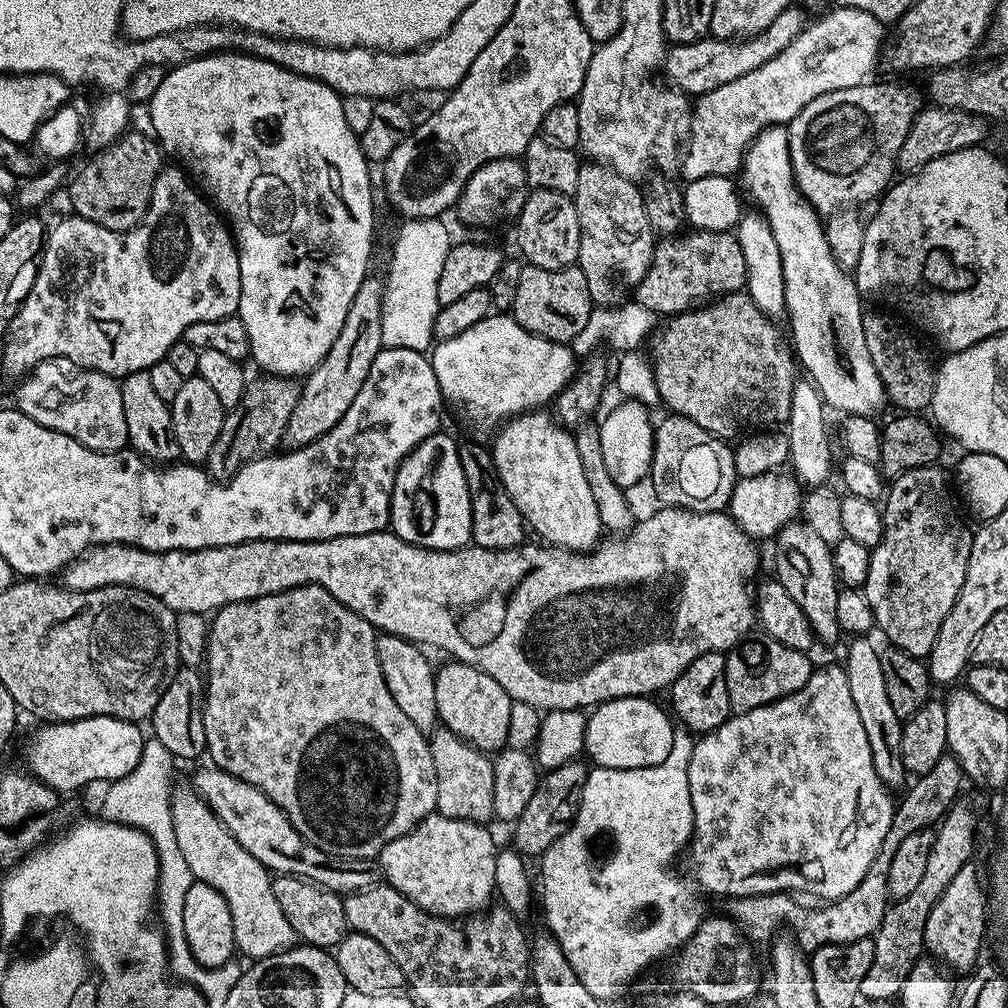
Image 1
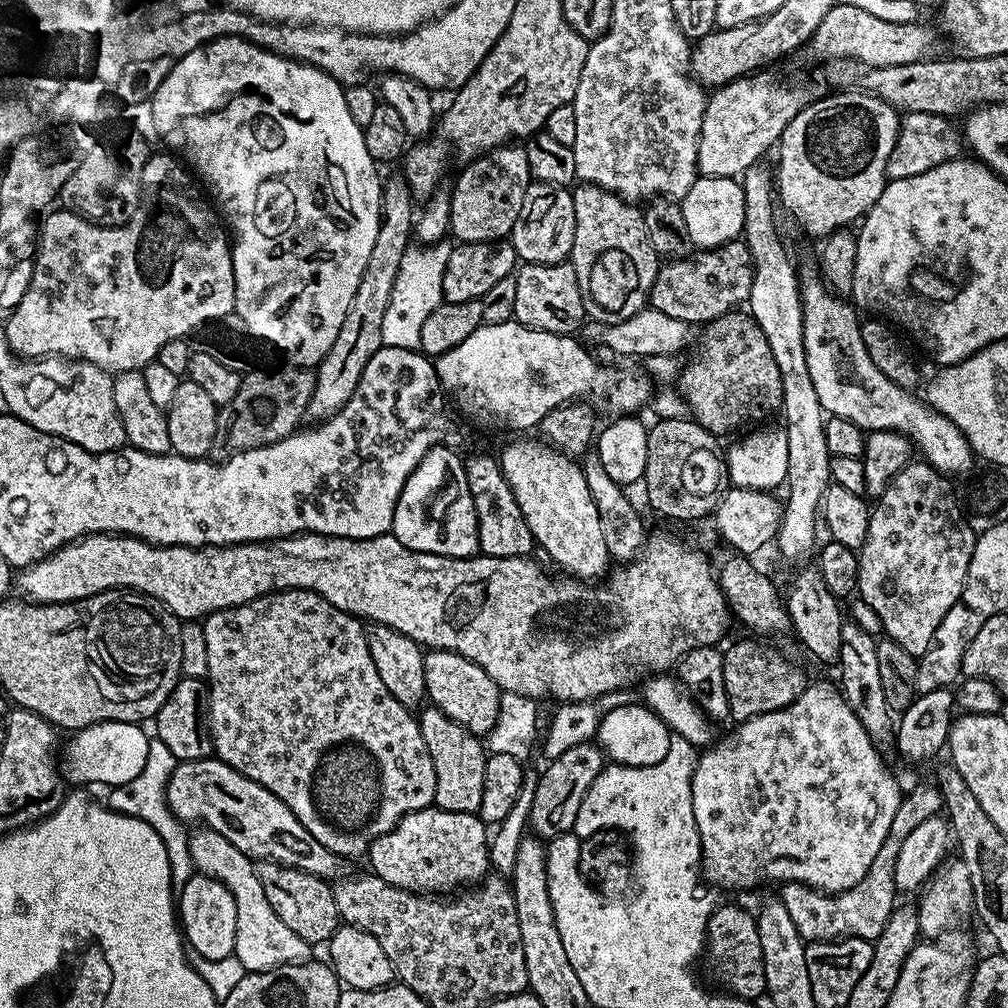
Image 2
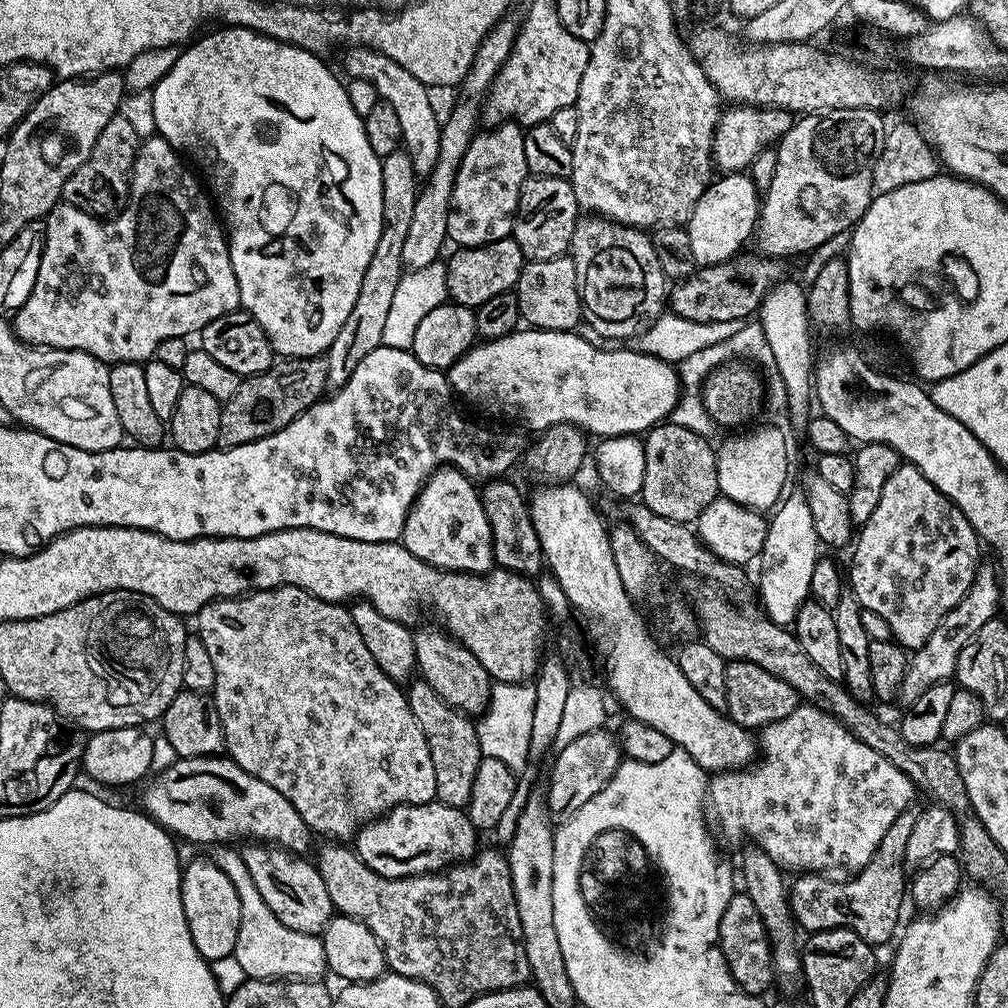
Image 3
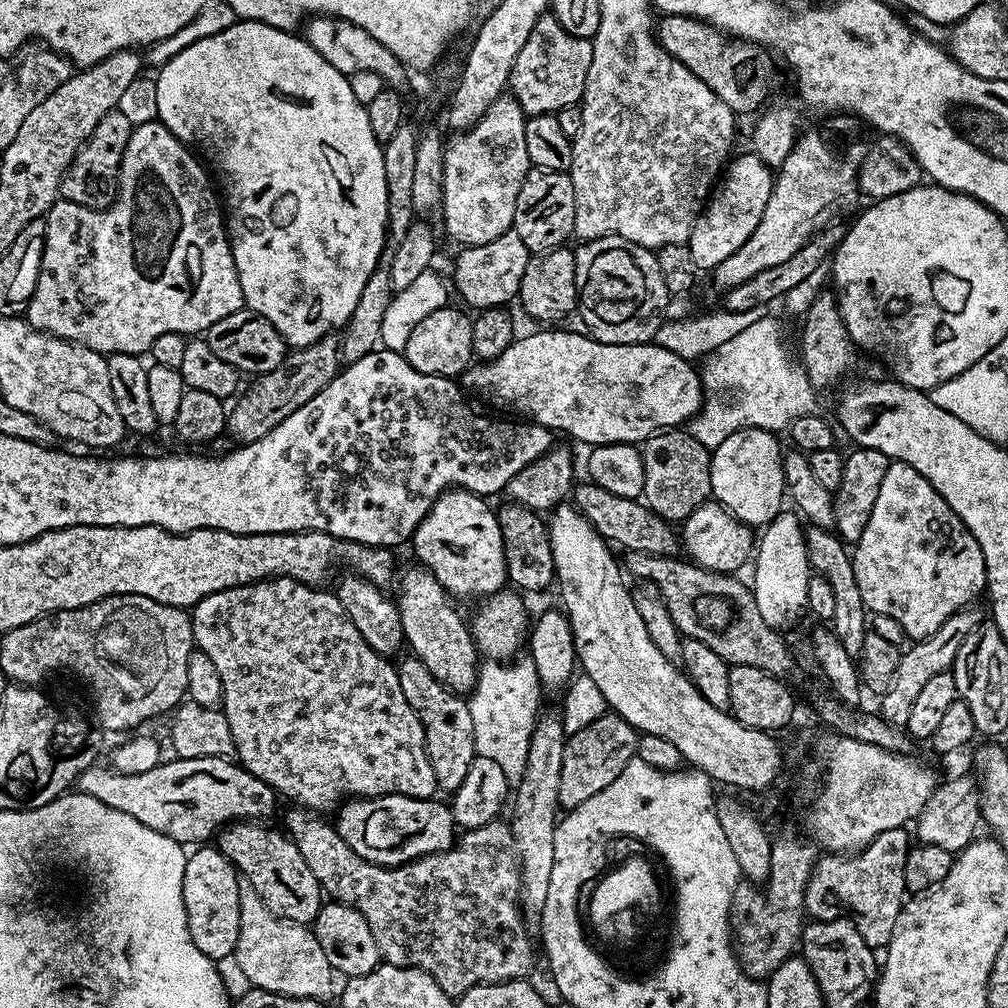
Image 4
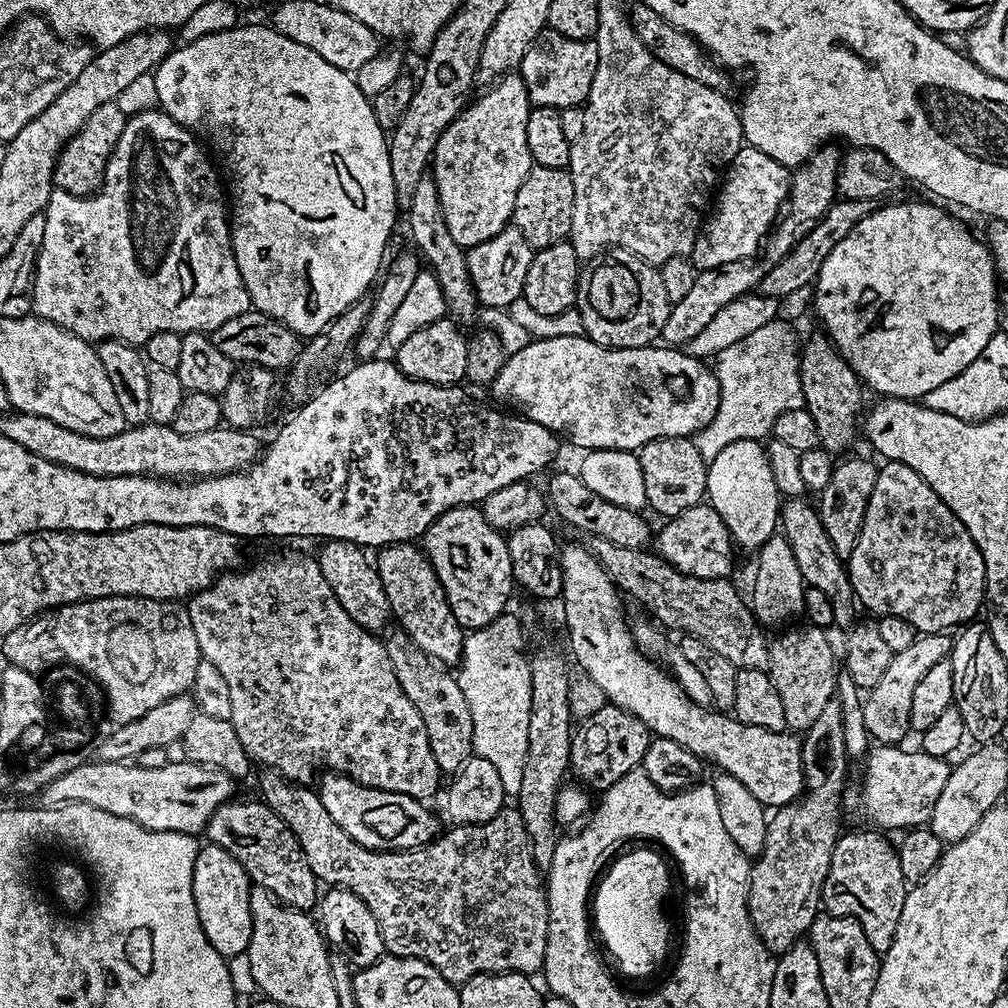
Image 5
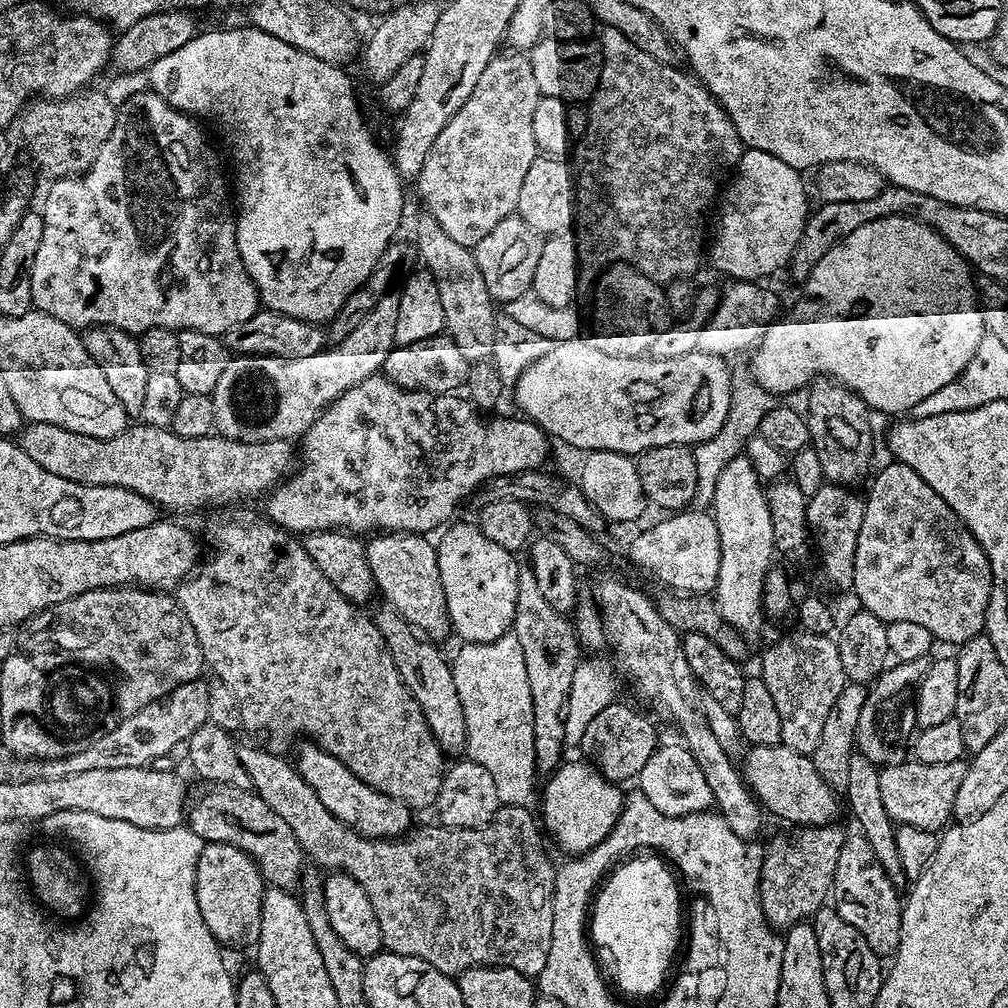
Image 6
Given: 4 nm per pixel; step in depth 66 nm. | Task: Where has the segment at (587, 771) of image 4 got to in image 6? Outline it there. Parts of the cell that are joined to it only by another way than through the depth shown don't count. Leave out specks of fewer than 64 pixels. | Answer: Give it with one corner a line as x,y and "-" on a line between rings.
620,702
606,706
606,710
600,711
590,721
578,745
579,751
584,751
583,759
613,782
639,777
642,766
650,762
650,754
654,754
657,747
655,726
638,709

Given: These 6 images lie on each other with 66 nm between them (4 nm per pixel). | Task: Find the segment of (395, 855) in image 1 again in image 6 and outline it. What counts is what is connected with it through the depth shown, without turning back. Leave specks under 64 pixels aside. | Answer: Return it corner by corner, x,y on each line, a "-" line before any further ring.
300,742
296,748
296,760
294,767
296,772
322,798
322,806
334,814
346,826
350,826
355,832
362,833
370,840
386,840
389,838
400,838
413,827
413,809
403,804
398,798
390,798
374,786
366,786
362,778
358,778
334,754
330,754
324,748
319,748
317,744
311,742

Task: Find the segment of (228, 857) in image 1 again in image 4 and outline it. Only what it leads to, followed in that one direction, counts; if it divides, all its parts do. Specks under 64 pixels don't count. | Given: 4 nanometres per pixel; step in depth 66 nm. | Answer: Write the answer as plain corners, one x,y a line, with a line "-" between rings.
241,879
238,886
238,900
240,902
240,934
234,955
242,965
242,971
245,972
249,985
267,992
277,992
283,996
305,996
311,1000
327,1001
327,996
332,992
334,973
330,962
326,962
326,954
322,946
318,946
318,938
315,934
310,935
305,925
278,918
268,909
266,902
258,898
258,890
254,890
254,886
250,886
250,882
246,879

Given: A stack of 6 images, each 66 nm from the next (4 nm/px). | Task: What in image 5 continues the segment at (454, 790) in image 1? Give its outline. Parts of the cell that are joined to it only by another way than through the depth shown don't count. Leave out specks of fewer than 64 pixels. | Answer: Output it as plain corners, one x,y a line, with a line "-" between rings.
403,630
395,631
389,631
384,640
386,654
390,654
390,666
394,666
394,678
398,678
402,694
414,702
414,710
422,714
422,726
426,726
426,738
430,738
430,754
434,754
434,762
438,762
441,773
455,774
474,755
474,723
460,681
453,673
452,676
448,673
451,672
449,665
426,654
426,650
421,650
418,642
410,639

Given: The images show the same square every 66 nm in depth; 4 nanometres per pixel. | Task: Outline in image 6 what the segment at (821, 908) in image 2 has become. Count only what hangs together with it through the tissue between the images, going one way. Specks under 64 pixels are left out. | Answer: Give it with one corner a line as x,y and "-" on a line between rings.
859,834
849,835
838,854
830,896
833,901
836,899
834,907
837,914
857,928
881,958
891,957
900,945
902,896
896,892
899,892
897,885
892,884
886,870
882,870
874,850
870,850
870,842

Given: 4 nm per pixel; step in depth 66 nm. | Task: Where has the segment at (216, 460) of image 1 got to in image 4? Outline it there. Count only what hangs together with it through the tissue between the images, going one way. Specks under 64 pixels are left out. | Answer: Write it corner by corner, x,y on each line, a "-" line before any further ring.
336,334
323,336
318,342
305,348
289,351
282,366
255,377
248,393
235,397
236,405
233,408
231,405
226,412
227,435
232,435
237,445
258,442
263,436
270,434
270,430
274,430
278,422
290,418
290,414
294,414
298,406
306,406
306,402
310,402
310,398
318,394
318,390
326,387
341,367
340,336

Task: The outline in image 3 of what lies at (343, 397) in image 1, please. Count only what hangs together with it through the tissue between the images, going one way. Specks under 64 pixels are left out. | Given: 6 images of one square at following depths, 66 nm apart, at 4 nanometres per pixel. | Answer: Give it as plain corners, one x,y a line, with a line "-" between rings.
401,150
383,157
382,166
382,234
378,234
378,246
374,246
374,255
370,257
370,266
362,274
362,287
358,289
358,298
354,310
346,317
338,338
329,346
326,353
328,361
328,388
335,390
348,381
358,367
358,362
370,354
370,350
381,347
382,330
386,327
386,317
394,294
398,291
398,282
406,271
402,262
402,245
414,215
414,202
418,191
418,177
410,162
407,151

